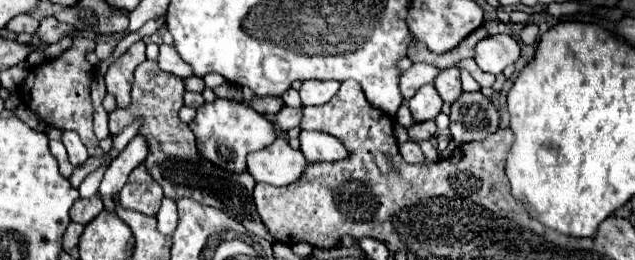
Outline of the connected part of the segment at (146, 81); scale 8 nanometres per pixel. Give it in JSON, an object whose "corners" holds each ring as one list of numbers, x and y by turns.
{"corners":[[143,61,135,69,131,103,127,107,117,107,115,111,109,113,109,133,119,135,133,121,141,121,139,135,149,145,149,155,143,165,151,173,151,177,163,187,165,197,173,201,181,197,191,197,199,203,223,209,233,219,243,223,249,233,265,237,267,241,275,243,275,239,269,237,267,229,261,225,261,219,257,217,257,209,253,203,255,179,247,171,233,173,221,169,199,153,193,131,177,115,179,109,183,107,183,95,185,95,185,85,181,77,161,71,155,61]]}

